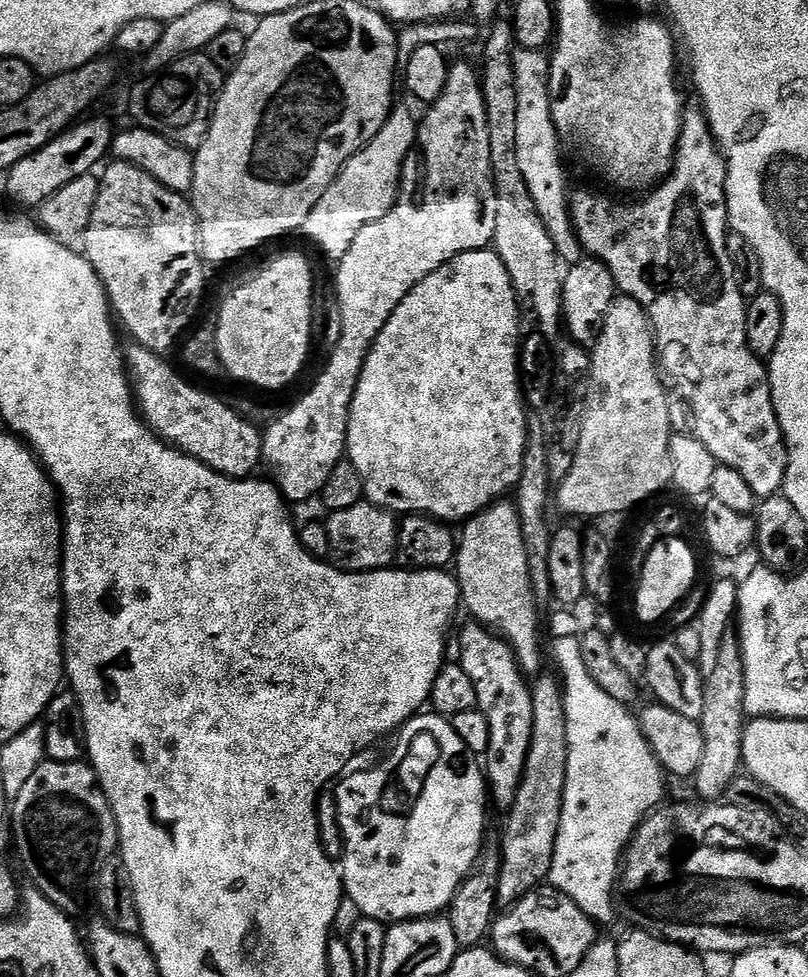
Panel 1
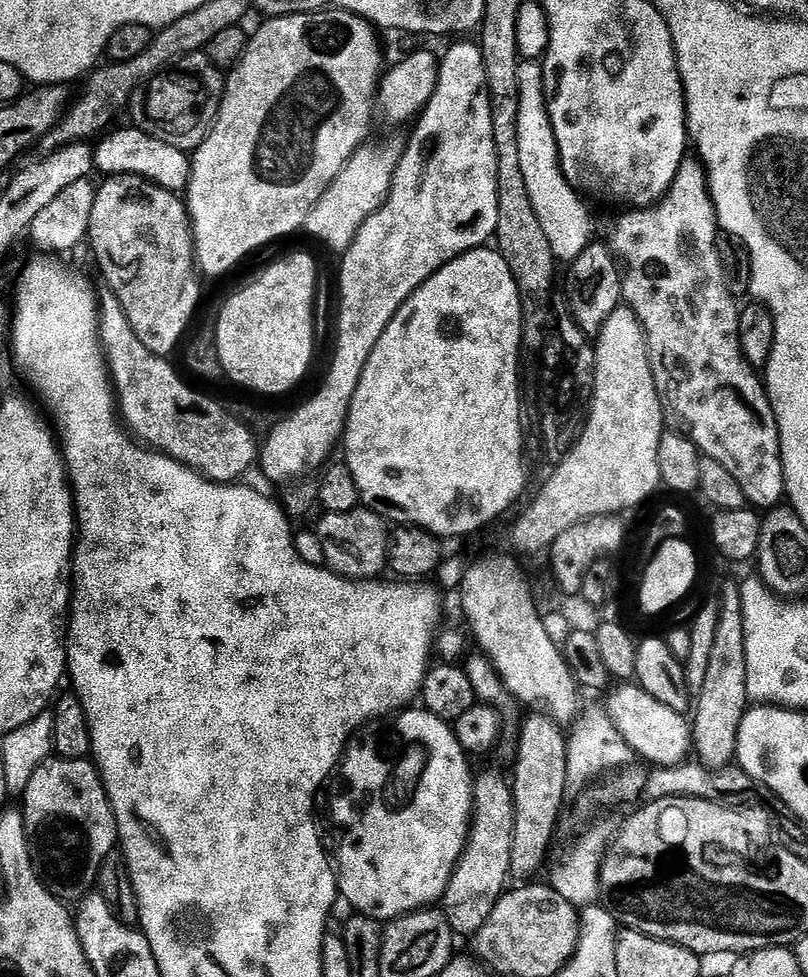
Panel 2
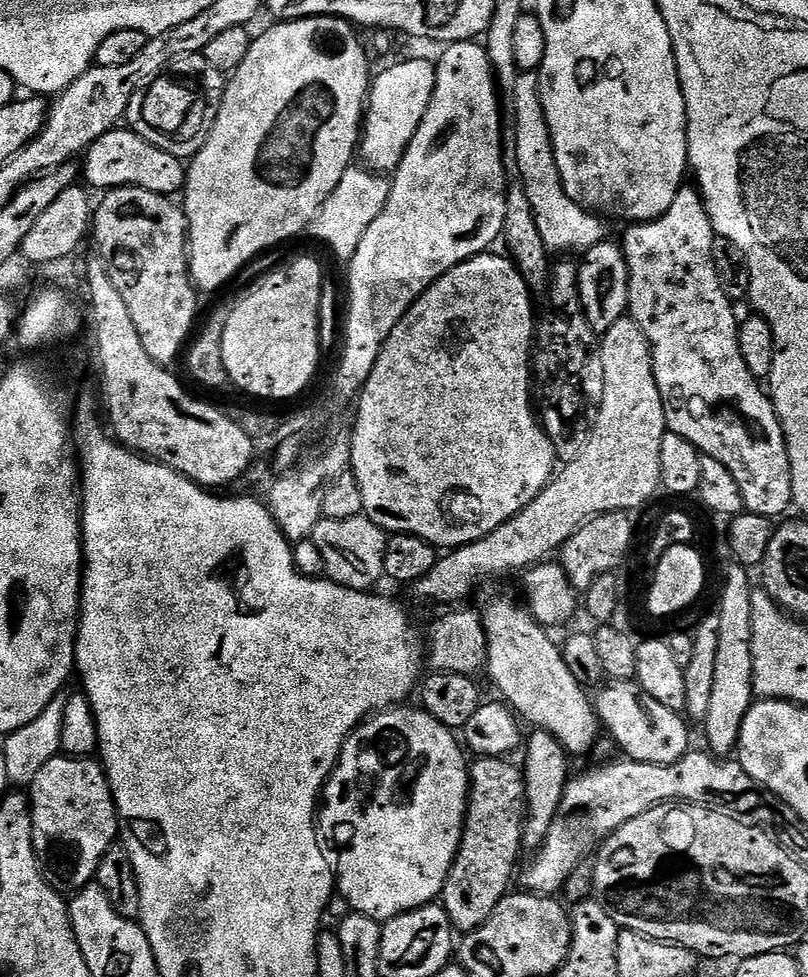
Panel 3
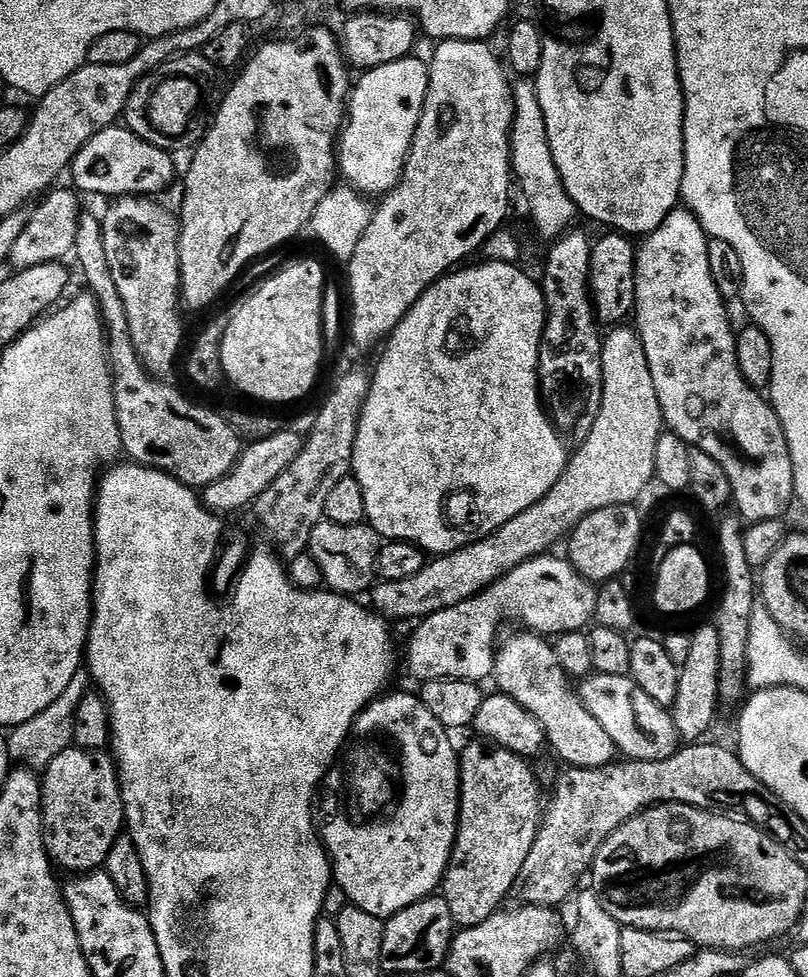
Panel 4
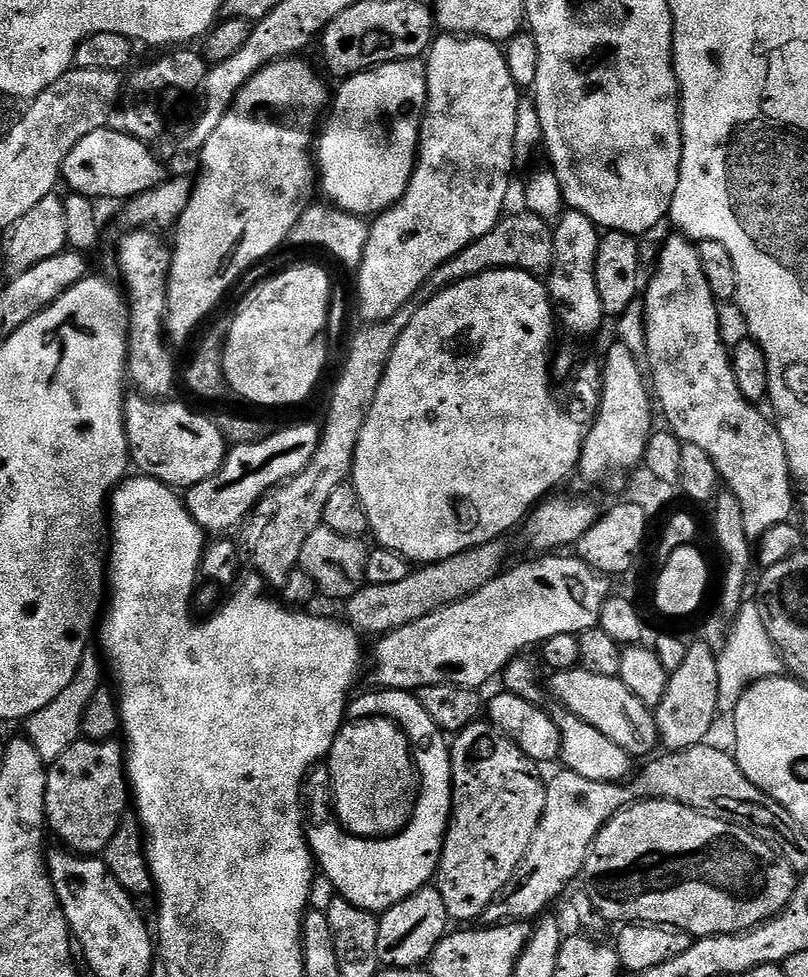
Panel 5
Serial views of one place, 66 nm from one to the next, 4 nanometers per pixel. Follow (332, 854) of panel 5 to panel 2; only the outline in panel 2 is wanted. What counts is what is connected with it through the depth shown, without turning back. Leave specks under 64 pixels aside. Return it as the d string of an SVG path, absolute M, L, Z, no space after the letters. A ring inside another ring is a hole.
M412 706L412 707L409 707L409 708L408 708L408 709L407 709L407 710L404 710L404 711L401 711L401 712L400 712L400 713L399 713L399 715L397 715L397 716L396 716L396 717L395 717L395 720L396 720L396 733L394 733L394 734L393 734L393 736L392 736L392 757L388 757L388 756L387 756L387 754L386 754L386 753L384 753L384 752L379 752L379 750L378 750L378 749L376 749L376 748L375 748L375 746L374 746L374 745L372 745L372 744L364 744L364 745L362 745L362 746L361 746L361 748L356 748L356 747L357 747L357 746L352 746L352 747L349 747L349 748L348 748L348 749L347 749L347 752L346 752L346 755L345 755L345 757L344 757L344 759L343 759L343 761L342 761L342 763L341 763L341 764L340 764L340 765L339 765L339 768L338 768L338 772L339 772L339 775L341 775L341 774L342 774L342 775L344 775L344 780L345 780L345 782L346 782L346 783L348 783L348 792L349 792L349 796L347 796L347 794L346 794L346 793L344 793L344 792L340 792L340 793L338 793L338 794L337 794L337 796L336 796L336 805L334 805L334 806L333 806L333 808L332 808L332 816L333 816L333 818L334 818L334 819L336 819L336 820L337 820L337 822L338 822L338 823L340 823L340 824L341 824L341 826L342 826L342 827L344 827L344 828L348 828L348 829L346 829L346 830L345 830L345 832L344 832L344 841L342 841L342 842L341 842L341 844L340 844L340 864L339 864L339 860L338 860L338 892L339 892L339 895L341 895L341 896L344 896L344 897L345 897L345 898L347 898L347 899L348 899L348 901L349 901L349 902L350 902L350 903L352 903L352 907L353 907L353 909L355 909L355 911L356 911L356 912L357 912L357 913L359 913L359 915L361 915L361 916L368 916L368 917L370 917L370 918L371 918L371 920L379 920L379 921L381 921L381 922L391 922L391 921L394 921L394 920L397 920L397 919L398 919L398 918L399 918L399 916L406 916L406 915L408 915L408 913L409 913L409 912L418 912L418 911L421 911L421 910L424 910L424 909L427 909L427 908L428 908L428 907L429 907L429 906L432 906L432 905L435 905L435 904L432 904L432 903L434 903L434 902L435 902L435 900L436 900L436 903L437 903L437 901L439 901L439 900L440 900L440 899L441 899L441 897L443 897L443 894L444 894L444 891L445 891L445 890L446 890L446 886L447 886L447 885L448 885L448 883L449 883L449 882L450 882L450 880L451 880L451 878L452 878L452 875L453 875L453 874L454 874L454 872L455 872L455 870L456 870L456 867L457 867L457 866L458 866L458 864L459 864L459 862L460 862L460 859L461 859L461 858L462 858L462 856L463 856L463 854L464 854L464 848L465 848L465 847L467 847L467 845L468 845L468 836L469 836L469 833L470 833L470 832L471 832L471 830L472 830L472 816L473 816L473 813L474 813L474 771L473 771L473 772L472 772L472 768L471 768L471 766L470 766L470 765L468 765L468 763L470 763L470 757L469 757L469 755L468 755L468 753L467 753L467 752L465 752L465 750L464 750L464 748L463 748L463 747L462 747L462 745L461 745L461 744L460 744L460 743L459 743L459 742L458 742L458 738L457 738L457 737L456 737L456 734L455 734L455 731L454 731L454 728L453 728L453 725L452 725L452 724L451 724L451 723L449 723L449 721L447 721L447 720L439 720L439 719L438 719L438 717L436 717L436 716L435 716L435 715L434 715L434 714L430 714L430 713L429 713L429 712L425 712L425 711L424 711L424 709L423 709L423 707L420 707L420 706ZM360 796L365 796L365 798L366 798L366 799L368 799L368 821L364 821L364 816L363 816L363 814L362 814L362 813L360 813L360 812L359 812L359 810L358 810L358 809L356 809L356 808L355 808L355 806L354 806L354 805L352 805L352 804L356 804L356 803L358 803L358 802L359 802L359 800L360 800Z

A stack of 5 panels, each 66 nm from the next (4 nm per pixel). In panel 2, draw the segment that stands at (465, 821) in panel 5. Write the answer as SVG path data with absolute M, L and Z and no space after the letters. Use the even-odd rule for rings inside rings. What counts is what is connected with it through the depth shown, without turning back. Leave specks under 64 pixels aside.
M484 772L474 780L474 813L468 845L442 897L442 911L457 937L475 937L493 913L511 877L511 840L514 838L513 785L496 772Z

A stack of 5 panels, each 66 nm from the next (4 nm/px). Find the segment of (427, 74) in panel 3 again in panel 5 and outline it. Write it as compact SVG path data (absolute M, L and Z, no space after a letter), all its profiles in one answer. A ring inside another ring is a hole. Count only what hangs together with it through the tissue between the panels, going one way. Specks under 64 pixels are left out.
M419 59L399 60L349 76L341 84L314 144L318 188L325 201L342 211L375 218L406 194L416 168L420 124L428 102L426 68Z

